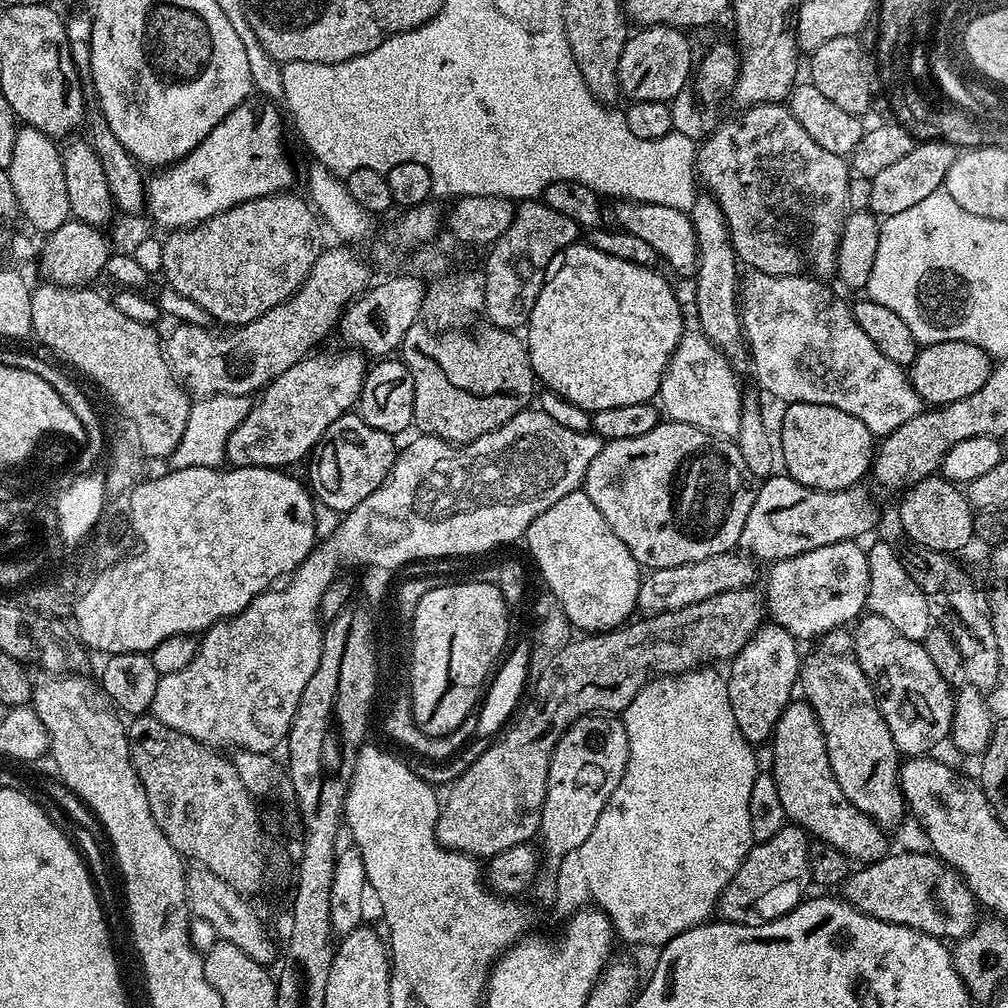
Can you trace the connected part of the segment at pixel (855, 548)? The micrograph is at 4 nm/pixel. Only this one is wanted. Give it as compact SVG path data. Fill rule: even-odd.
M854 540L834 542L830 546L818 546L818 550L810 550L798 554L794 558L775 561L768 572L768 588L766 587L766 612L771 623L782 626L797 641L815 641L827 632L835 632L851 625L865 611L870 590L870 566L868 554Z

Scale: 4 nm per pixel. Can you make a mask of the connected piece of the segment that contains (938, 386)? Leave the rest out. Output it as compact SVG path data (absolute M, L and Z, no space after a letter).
M951 340L923 345L917 351L907 373L908 380L920 395L921 401L928 406L939 406L970 398L970 394L982 390L982 386L986 386L986 378L990 378L993 367L993 357L969 340Z

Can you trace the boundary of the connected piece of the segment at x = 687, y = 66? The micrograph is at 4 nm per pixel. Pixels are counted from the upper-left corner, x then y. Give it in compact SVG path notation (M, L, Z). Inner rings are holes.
M658 24L652 27L641 27L639 30L634 31L627 37L627 40L624 44L624 49L621 52L621 56L618 58L617 62L617 72L616 72L616 82L619 88L619 95L621 97L628 96L629 101L641 100L642 102L658 102L659 100L665 102L672 102L672 99L679 94L680 91L684 88L684 83L689 83L690 77L694 72L694 56L692 60L692 44L687 40L685 33L679 28L669 28L667 24Z

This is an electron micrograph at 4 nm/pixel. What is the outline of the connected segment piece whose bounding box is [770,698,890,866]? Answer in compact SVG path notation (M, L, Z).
M793 699L792 703L782 710L776 723L776 731L772 734L770 747L772 747L770 774L778 786L778 799L782 802L782 810L786 810L789 821L795 827L803 828L821 844L834 846L834 850L842 850L842 854L846 854L849 861L860 866L872 864L889 855L890 847L888 848L888 840L884 837L887 836L885 829L879 828L870 817L862 814L862 810L858 810L858 806L854 806L854 802L850 802L850 798L846 798L846 794L842 794L842 786L838 786L834 770L828 761L822 726L807 700Z

